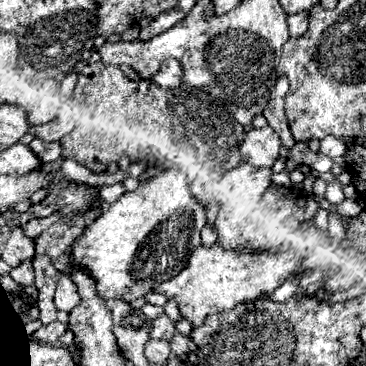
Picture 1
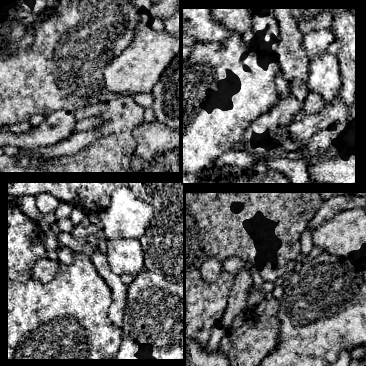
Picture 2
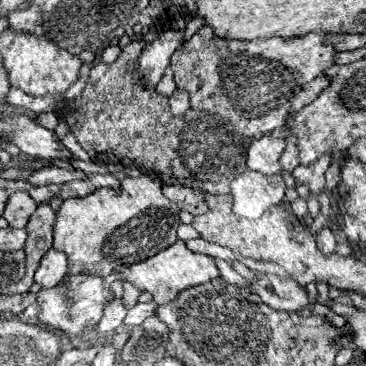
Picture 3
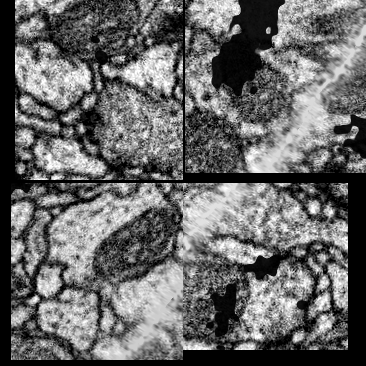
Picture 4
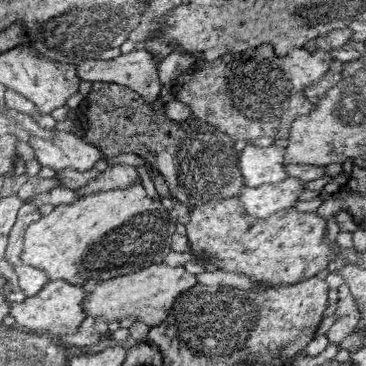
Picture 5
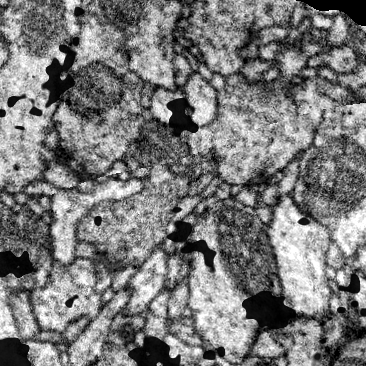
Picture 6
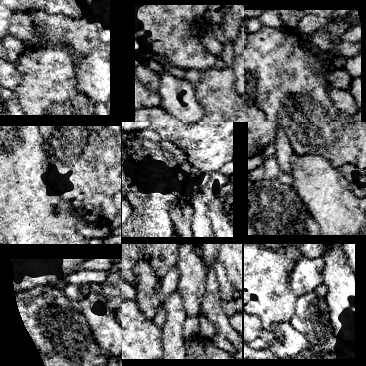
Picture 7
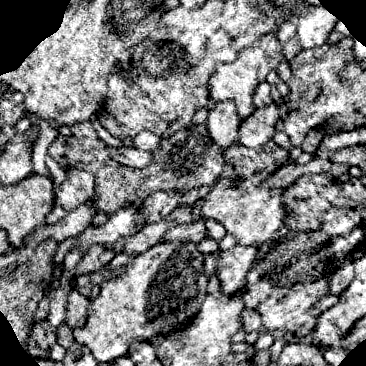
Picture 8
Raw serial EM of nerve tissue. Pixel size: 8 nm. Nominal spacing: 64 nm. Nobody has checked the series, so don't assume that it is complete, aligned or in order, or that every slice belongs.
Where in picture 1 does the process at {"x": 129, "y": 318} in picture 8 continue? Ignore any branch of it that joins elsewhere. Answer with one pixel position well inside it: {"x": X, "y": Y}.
{"x": 143, "y": 240}

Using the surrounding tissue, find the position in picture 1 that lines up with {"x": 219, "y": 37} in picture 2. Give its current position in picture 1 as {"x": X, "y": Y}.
{"x": 107, "y": 301}

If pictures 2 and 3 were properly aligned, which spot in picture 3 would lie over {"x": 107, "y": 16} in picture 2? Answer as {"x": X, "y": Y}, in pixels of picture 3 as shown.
{"x": 198, "y": 326}

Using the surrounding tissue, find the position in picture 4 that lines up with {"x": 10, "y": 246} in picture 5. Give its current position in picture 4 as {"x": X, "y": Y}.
{"x": 28, "y": 246}

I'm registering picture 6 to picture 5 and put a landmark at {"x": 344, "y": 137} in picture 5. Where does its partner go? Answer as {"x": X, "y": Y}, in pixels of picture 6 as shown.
{"x": 152, "y": 30}

